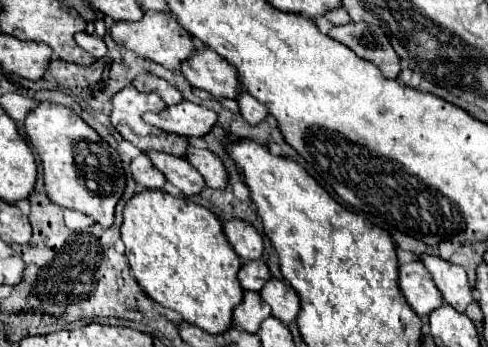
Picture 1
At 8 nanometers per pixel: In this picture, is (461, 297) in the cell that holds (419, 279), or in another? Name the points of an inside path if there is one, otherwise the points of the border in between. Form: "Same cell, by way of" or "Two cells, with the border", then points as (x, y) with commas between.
Two cells, with the border (420, 261), (430, 274), (432, 281), (436, 284), (438, 291), (442, 294), (444, 302)

